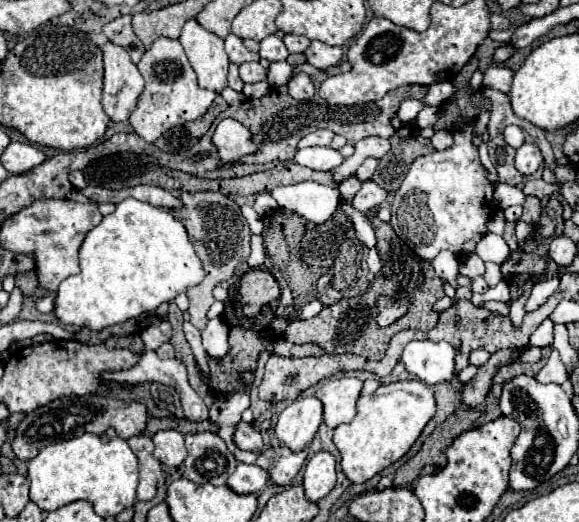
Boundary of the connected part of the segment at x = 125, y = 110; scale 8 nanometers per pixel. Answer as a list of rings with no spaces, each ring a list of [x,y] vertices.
[[[104,45],[104,87],[102,105],[112,123],[122,123],[136,109],[140,93],[144,91],[144,79],[138,67],[128,57],[128,51],[120,45]]]

